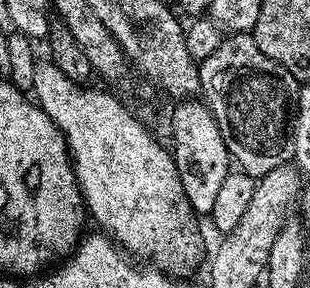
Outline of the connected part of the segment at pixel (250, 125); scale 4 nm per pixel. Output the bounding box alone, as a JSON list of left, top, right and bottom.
[199,32,293,178]

